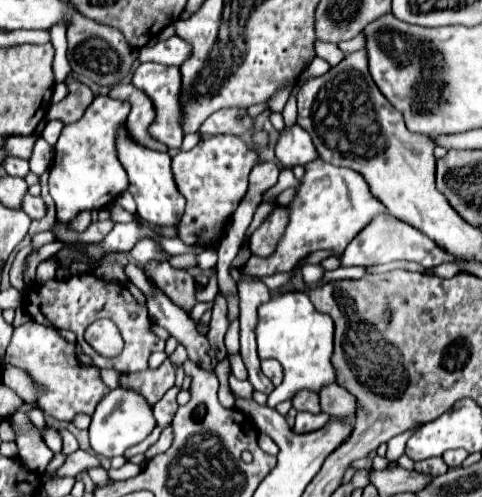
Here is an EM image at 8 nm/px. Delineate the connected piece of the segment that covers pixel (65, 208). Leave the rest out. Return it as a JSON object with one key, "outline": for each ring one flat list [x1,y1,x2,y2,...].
{"outline":[[96,96,80,120,64,126,54,146,54,166,50,168,50,196,56,202,56,225,74,220,82,210,100,210,128,190,128,174,116,152,118,128,126,122,128,112,128,102]]}

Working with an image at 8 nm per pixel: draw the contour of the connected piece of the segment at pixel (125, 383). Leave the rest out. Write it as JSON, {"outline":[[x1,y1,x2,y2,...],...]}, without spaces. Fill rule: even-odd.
{"outline":[[166,358,164,364,156,370,136,372,136,374,122,374,120,376,120,386,122,388,132,388,140,396,144,396,150,406,154,406,158,400,162,400,166,390,174,386,174,368,172,368,170,360]]}

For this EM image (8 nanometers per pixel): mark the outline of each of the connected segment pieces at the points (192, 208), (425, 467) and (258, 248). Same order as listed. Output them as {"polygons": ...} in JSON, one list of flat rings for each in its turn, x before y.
{"polygons":[[[212,136,200,140,192,150,178,152,172,158,176,186,186,196,184,220,178,224,180,240,186,244,214,244,224,234,226,220,234,214,238,202,248,190,248,174,258,154,236,136]],[[436,456,436,458,426,458,426,460,416,462,416,470,436,476,436,474,444,474,448,470,448,466,446,466,446,462,440,456]],[[276,206,260,224,260,228,250,236,252,254,260,258,272,256,286,230,286,224,288,224,288,206]]]}

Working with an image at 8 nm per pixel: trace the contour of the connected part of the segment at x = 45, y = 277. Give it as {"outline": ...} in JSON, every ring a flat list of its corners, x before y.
{"outline":[[52,260,42,262,42,264,38,266,38,270,36,270,36,282,38,282,38,284,46,284,48,280,52,280,54,274,56,274,56,268,58,268,58,264,52,262]]}

